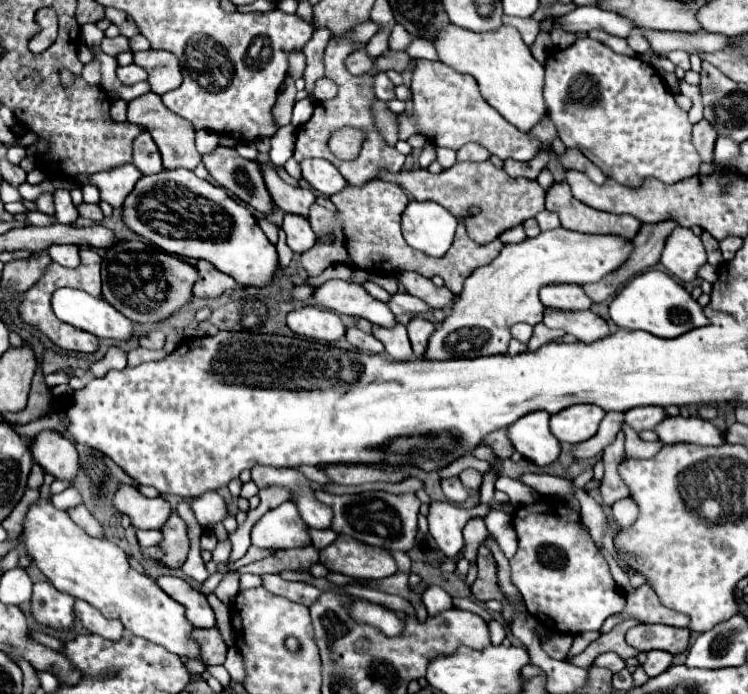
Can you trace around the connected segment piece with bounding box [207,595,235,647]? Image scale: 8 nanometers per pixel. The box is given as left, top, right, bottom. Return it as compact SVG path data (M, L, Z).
M207 595L207 601L209 601L209 605L213 607L215 617L217 617L217 625L215 625L215 627L221 631L225 643L227 643L229 647L233 647L233 645L235 645L235 631L233 631L233 627L231 627L231 611L229 611L229 607L227 607L225 603L221 603L215 595Z

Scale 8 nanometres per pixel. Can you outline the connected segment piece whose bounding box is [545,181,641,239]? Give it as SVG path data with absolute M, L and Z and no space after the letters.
M565 181L551 185L551 189L547 191L545 207L561 217L561 227L571 231L613 233L625 239L633 239L641 227L641 221L631 215L603 213L593 207L589 209L585 203L579 203L579 199L571 195L571 189Z

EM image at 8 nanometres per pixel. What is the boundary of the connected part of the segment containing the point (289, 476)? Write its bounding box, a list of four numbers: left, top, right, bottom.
[253,467,331,529]

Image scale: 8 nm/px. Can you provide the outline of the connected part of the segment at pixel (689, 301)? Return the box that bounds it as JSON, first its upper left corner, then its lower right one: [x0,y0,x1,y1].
[609,269,709,339]

